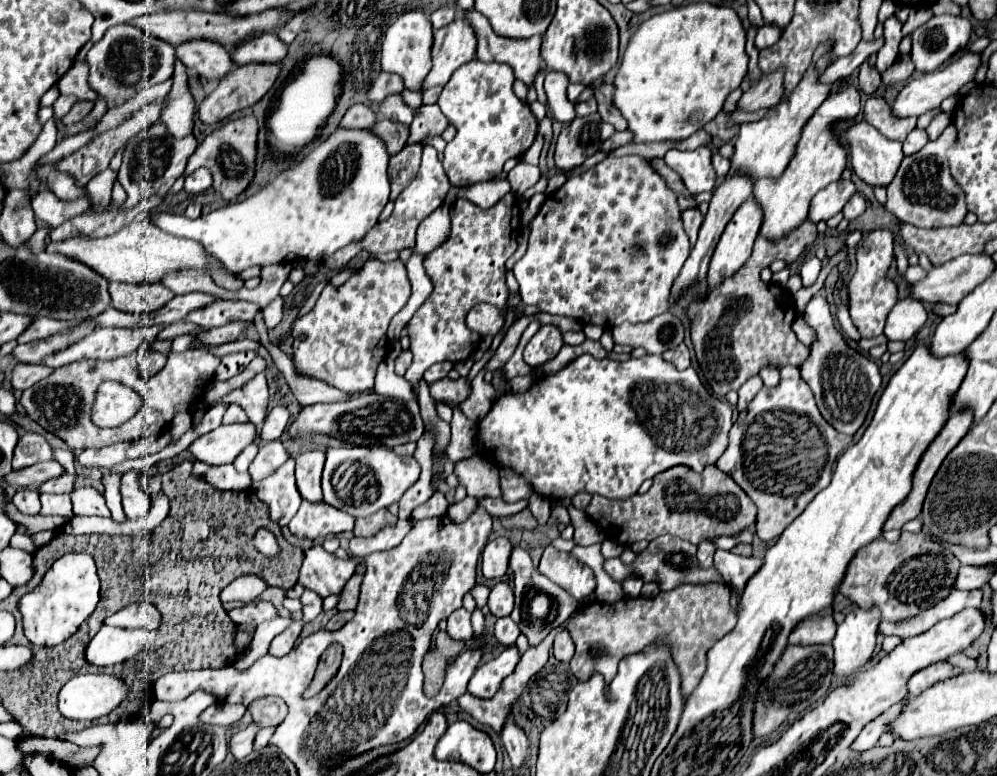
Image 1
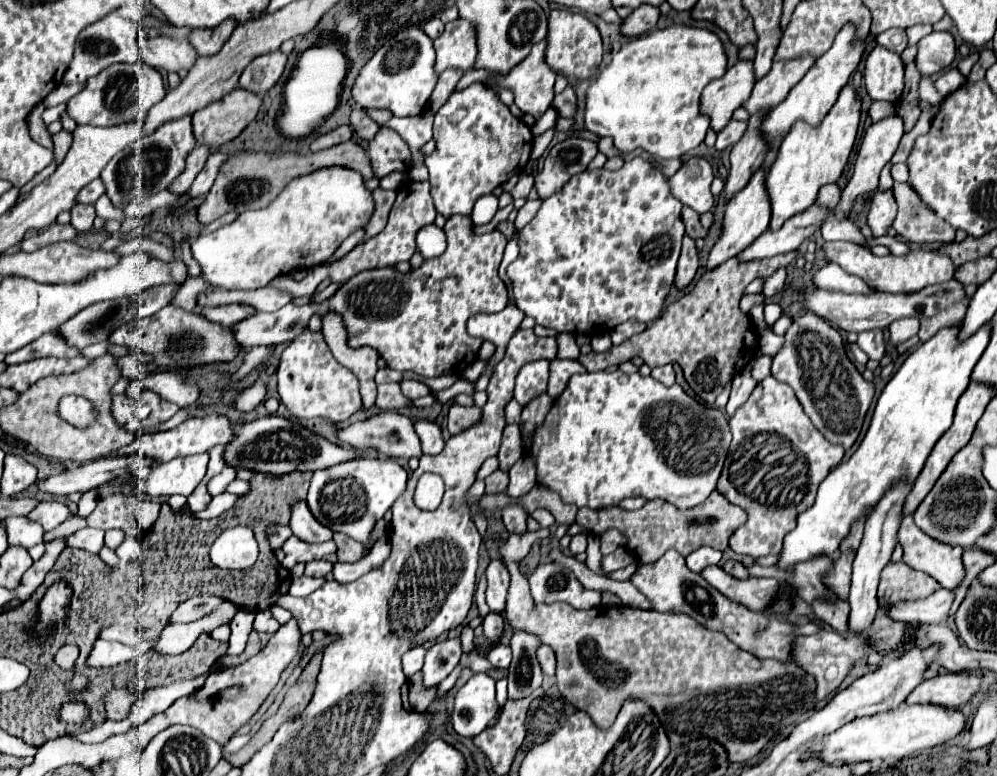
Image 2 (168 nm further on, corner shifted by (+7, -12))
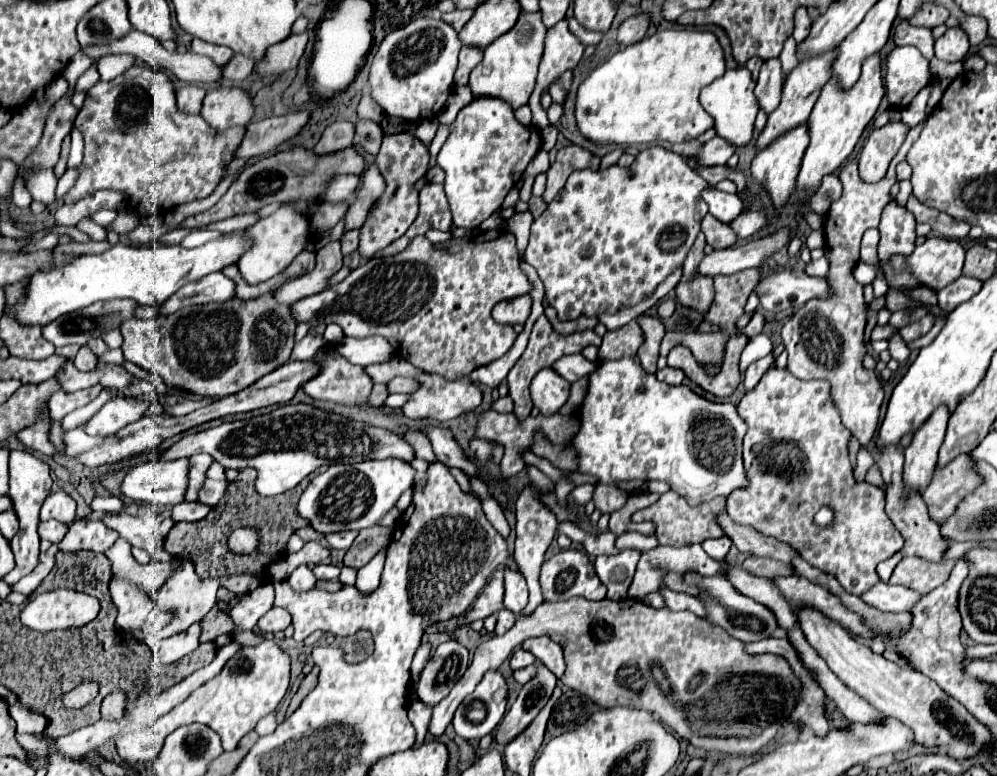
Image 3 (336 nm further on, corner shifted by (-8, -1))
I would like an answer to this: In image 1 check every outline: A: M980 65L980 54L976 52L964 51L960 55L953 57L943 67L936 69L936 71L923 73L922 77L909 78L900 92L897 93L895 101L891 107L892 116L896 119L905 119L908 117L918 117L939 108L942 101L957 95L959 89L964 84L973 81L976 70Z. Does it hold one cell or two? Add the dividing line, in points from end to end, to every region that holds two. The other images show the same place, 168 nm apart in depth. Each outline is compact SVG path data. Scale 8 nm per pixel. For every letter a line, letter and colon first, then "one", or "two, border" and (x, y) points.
A: one

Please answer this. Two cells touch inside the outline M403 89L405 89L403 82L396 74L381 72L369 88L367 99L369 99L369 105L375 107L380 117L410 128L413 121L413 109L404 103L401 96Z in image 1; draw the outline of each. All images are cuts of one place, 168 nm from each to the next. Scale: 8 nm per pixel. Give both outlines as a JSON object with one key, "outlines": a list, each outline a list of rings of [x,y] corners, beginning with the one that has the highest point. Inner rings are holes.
{"outlines":[[[[383,72],[377,76],[374,84],[369,88],[368,97],[369,105],[379,106],[385,99],[391,98],[391,95],[401,94],[405,89],[401,78],[396,74],[385,74]]],[[[401,94],[391,95],[391,98],[387,98],[379,106],[375,107],[378,111],[378,115],[389,122],[401,124],[410,128],[410,124],[413,121],[413,109],[406,105]]]]}

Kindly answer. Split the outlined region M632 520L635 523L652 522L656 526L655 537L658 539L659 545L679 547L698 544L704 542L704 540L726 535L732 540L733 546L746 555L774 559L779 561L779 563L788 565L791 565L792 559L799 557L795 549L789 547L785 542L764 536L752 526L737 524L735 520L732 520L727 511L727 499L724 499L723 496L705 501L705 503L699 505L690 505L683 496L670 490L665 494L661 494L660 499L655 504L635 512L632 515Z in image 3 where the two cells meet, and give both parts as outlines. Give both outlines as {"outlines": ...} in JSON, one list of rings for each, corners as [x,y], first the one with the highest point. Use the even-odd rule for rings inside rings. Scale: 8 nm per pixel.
{"outlines":[[[[670,490],[661,494],[660,499],[655,504],[635,512],[632,515],[632,520],[635,523],[652,522],[656,526],[655,537],[658,539],[659,545],[679,547],[698,544],[704,542],[704,540],[719,538],[720,535],[724,535],[724,531],[721,530],[716,521],[717,515],[723,509],[727,509],[727,499],[724,499],[723,496],[699,505],[690,505],[683,496]]],[[[723,509],[717,515],[716,521],[720,525],[724,535],[732,540],[739,552],[746,555],[754,555],[768,559],[774,559],[779,563],[791,565],[792,559],[799,557],[795,549],[785,542],[780,542],[772,537],[760,534],[752,526],[737,524],[730,518],[727,509]]]]}

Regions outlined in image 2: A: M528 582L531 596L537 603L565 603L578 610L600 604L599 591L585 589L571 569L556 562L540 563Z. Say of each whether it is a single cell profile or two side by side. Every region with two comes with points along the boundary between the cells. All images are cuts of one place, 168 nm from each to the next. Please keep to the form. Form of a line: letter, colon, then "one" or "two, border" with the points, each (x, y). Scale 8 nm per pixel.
A: one

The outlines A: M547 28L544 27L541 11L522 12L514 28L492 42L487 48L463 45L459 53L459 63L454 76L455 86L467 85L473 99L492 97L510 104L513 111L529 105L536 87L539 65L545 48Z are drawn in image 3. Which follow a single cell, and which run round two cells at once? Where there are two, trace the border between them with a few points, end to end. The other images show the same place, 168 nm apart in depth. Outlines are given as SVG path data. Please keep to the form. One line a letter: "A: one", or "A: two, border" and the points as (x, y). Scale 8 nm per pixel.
A: two, border (482, 49), (482, 59), (469, 73), (467, 84)

